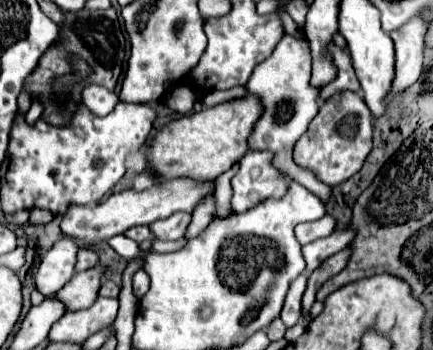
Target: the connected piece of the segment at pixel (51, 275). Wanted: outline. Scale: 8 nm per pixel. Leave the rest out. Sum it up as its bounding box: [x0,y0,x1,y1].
[35,237,77,297]

